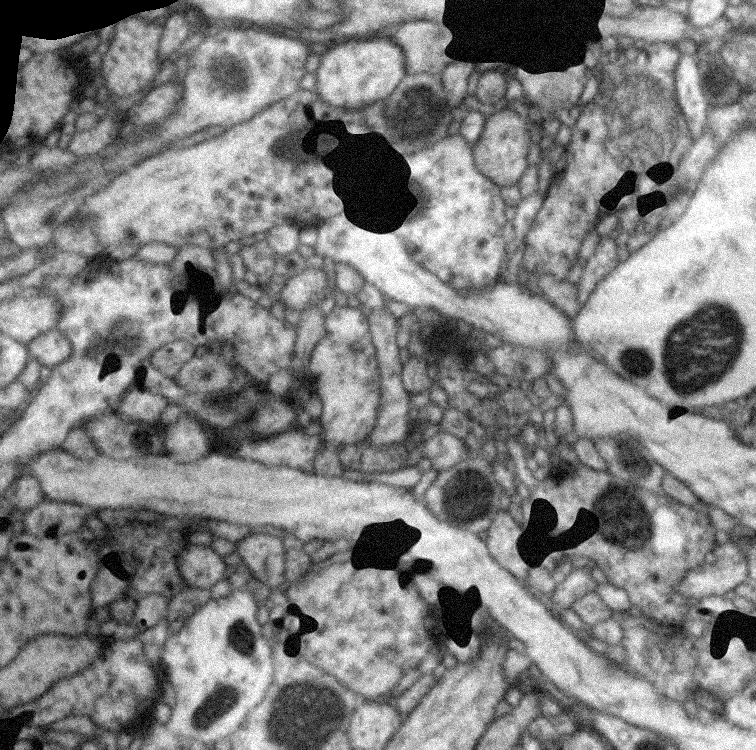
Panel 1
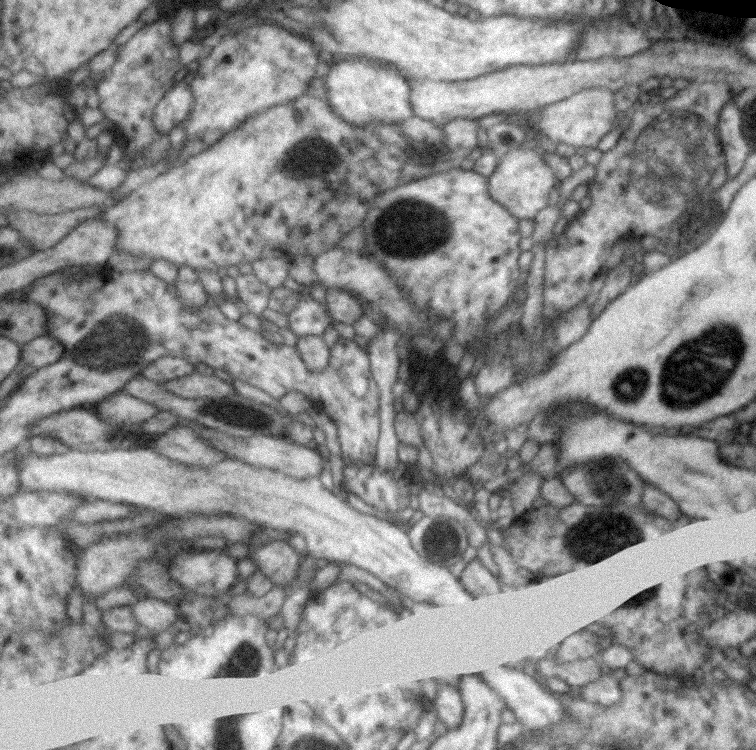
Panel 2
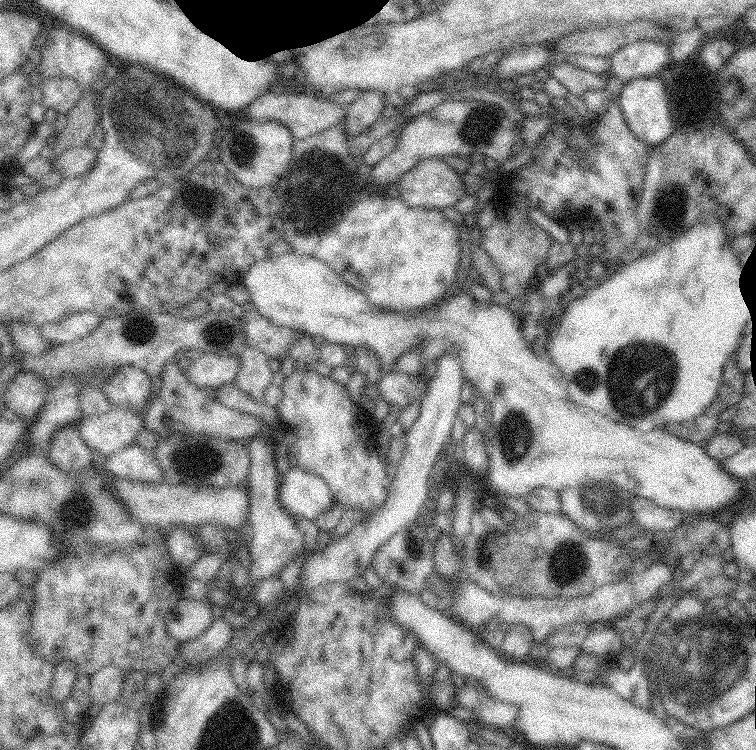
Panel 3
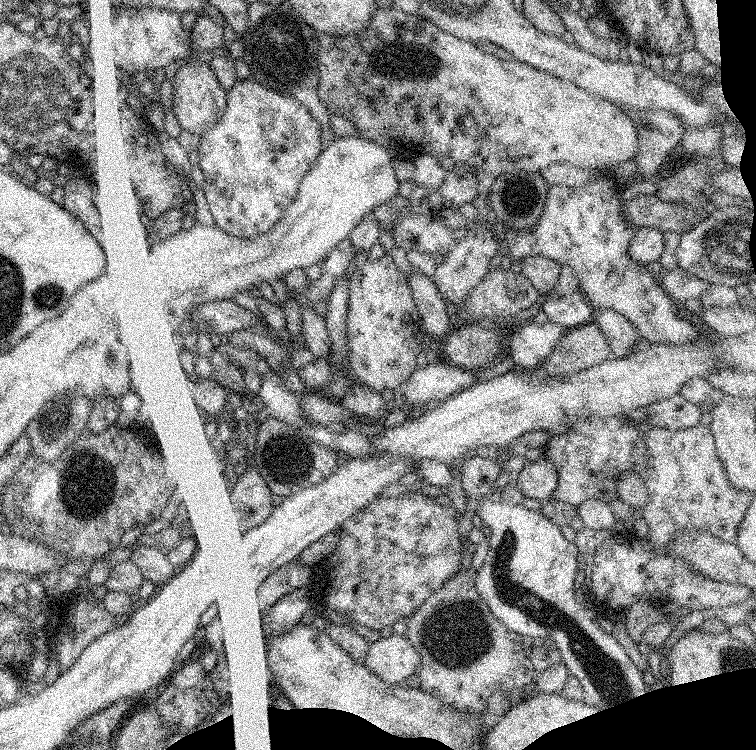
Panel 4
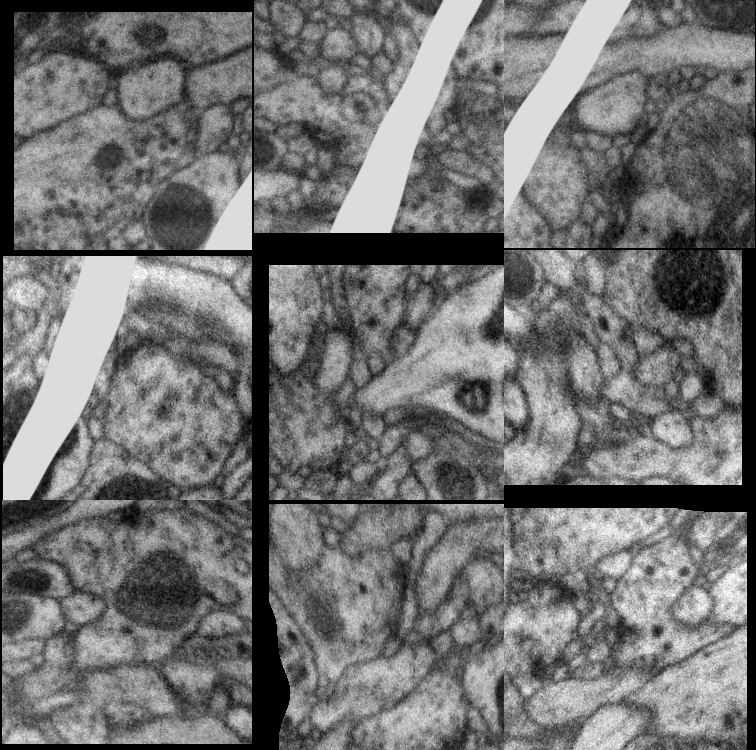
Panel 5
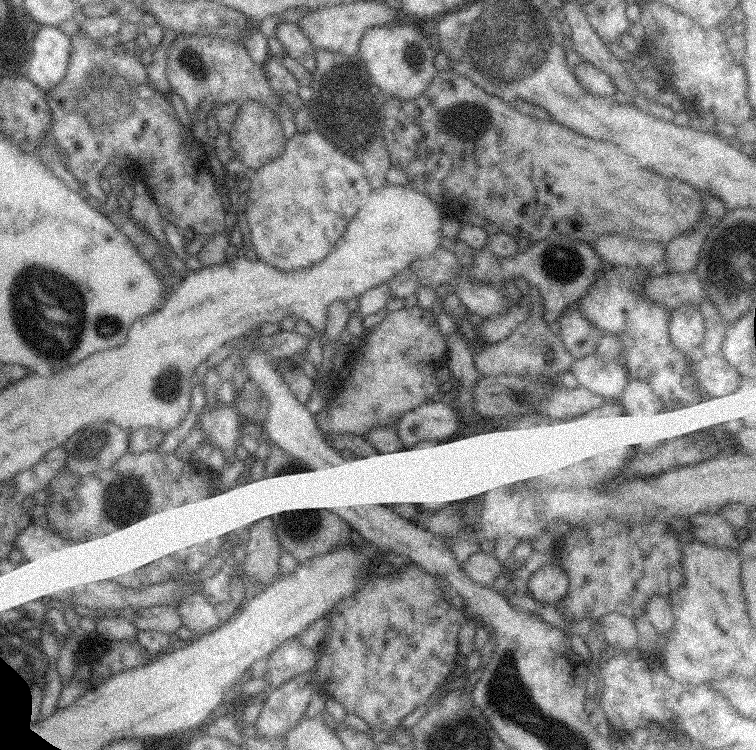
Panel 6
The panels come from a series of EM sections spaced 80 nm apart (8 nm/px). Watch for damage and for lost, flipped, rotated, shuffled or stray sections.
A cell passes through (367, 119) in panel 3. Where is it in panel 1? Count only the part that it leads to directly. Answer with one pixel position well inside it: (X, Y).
(458, 74)

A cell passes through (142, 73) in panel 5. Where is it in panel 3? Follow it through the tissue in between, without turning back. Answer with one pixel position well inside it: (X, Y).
(256, 154)

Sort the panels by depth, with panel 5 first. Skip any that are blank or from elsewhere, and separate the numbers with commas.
5, 2, 1, 4, 6, 3

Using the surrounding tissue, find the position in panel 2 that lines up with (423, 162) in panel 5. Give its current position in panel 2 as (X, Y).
(376, 426)

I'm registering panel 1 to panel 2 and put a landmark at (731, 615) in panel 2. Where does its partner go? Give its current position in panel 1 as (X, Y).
(725, 559)

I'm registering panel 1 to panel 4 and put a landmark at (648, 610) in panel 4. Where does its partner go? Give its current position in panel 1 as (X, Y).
(94, 726)

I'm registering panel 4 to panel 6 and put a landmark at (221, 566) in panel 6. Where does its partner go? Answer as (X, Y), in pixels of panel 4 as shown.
(173, 515)

